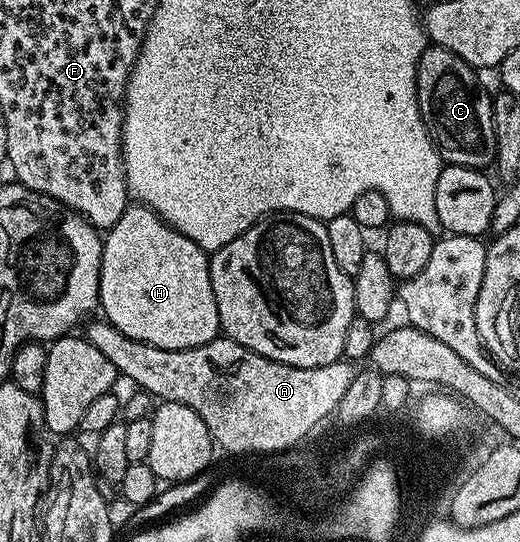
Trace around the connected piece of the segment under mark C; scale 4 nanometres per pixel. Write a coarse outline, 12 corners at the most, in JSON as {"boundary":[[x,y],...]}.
{"boundary":[[429,45],[417,65],[444,164],[494,164],[493,96],[476,68]]}

